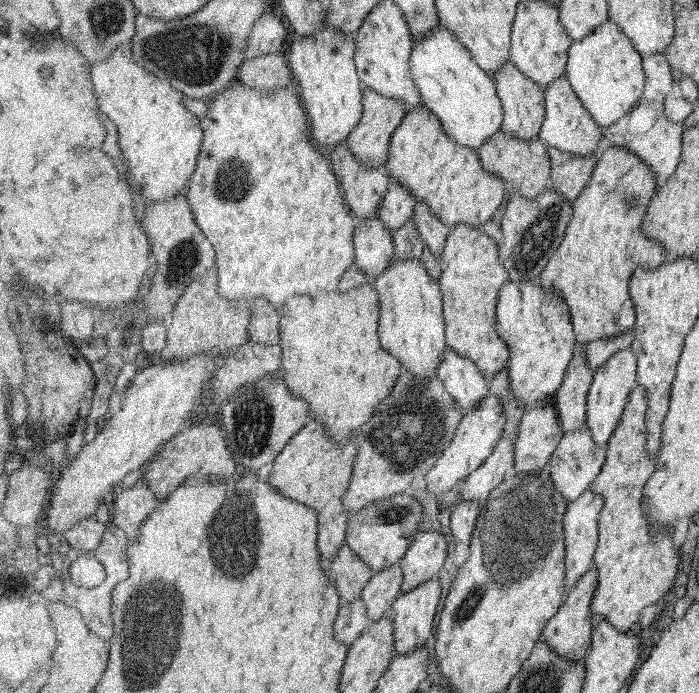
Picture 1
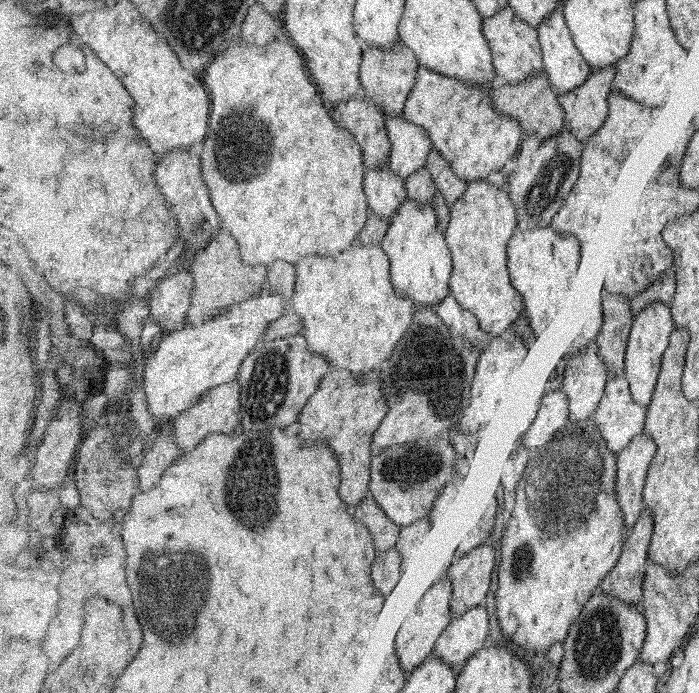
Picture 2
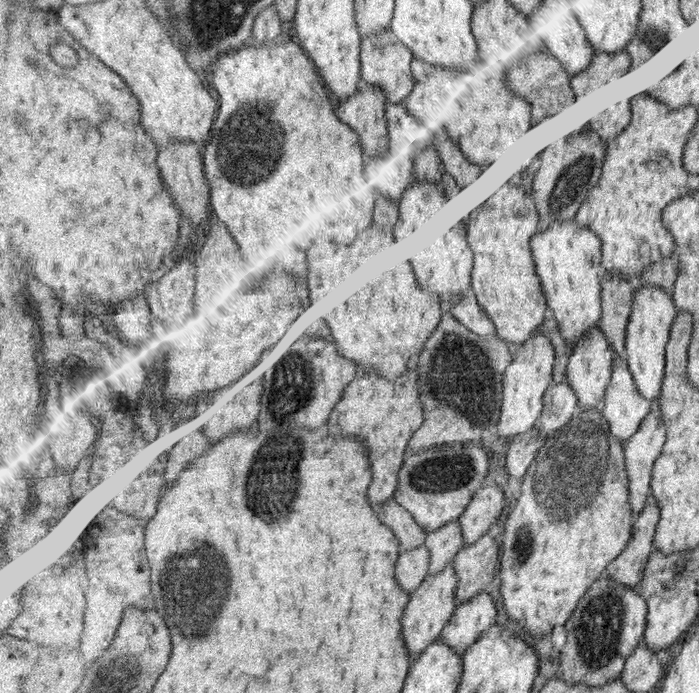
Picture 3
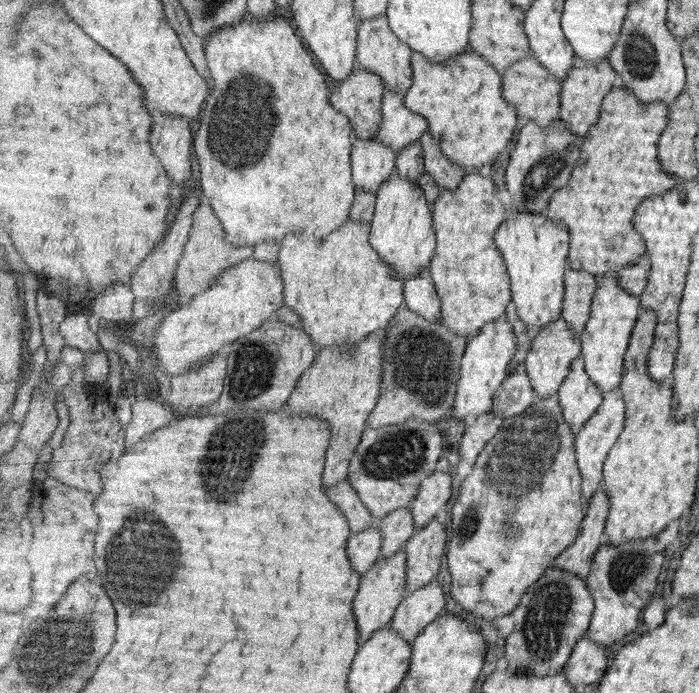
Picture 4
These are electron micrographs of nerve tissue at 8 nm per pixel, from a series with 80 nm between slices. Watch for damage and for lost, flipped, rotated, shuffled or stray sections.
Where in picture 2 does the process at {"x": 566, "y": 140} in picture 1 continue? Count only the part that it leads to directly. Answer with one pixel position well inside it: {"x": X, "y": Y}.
{"x": 567, "y": 68}

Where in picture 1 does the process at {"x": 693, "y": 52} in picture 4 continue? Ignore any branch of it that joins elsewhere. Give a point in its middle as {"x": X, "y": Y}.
{"x": 679, "y": 217}

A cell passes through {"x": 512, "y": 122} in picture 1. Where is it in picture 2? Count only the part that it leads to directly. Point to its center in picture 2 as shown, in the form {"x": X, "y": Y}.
{"x": 518, "y": 52}

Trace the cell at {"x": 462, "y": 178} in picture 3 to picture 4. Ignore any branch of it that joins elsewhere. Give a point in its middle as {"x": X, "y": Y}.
{"x": 450, "y": 176}

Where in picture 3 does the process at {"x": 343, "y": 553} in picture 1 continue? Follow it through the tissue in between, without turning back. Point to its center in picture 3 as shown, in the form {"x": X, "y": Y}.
{"x": 411, "y": 533}

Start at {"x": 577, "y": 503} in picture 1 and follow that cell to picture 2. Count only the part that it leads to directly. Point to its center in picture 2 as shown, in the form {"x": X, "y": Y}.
{"x": 634, "y": 464}

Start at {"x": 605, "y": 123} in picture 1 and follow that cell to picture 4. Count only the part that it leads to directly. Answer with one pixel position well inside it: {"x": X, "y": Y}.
{"x": 594, "y": 18}

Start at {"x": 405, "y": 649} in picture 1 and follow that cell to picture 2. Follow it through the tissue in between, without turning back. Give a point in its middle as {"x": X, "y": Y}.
{"x": 472, "y": 574}

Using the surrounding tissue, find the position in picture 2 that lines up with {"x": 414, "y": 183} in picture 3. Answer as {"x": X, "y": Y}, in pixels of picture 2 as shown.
{"x": 407, "y": 192}

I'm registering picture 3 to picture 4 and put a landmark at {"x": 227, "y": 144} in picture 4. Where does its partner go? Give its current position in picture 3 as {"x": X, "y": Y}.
{"x": 241, "y": 159}

